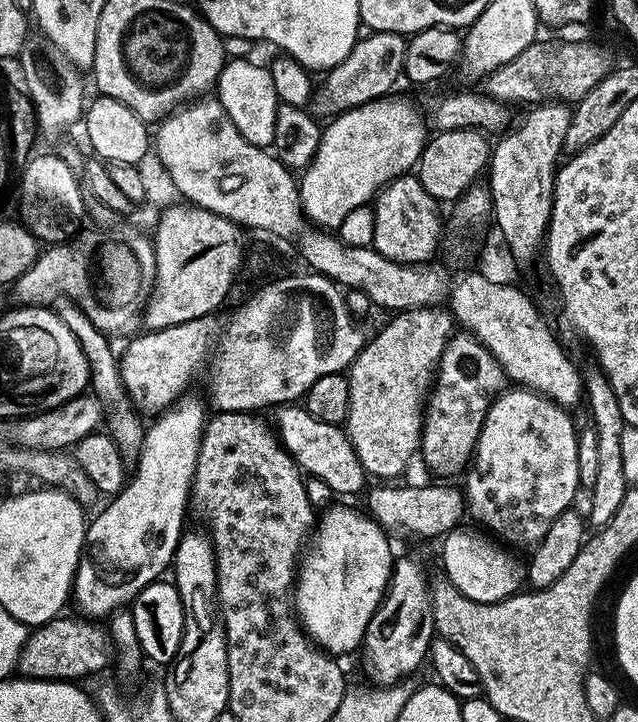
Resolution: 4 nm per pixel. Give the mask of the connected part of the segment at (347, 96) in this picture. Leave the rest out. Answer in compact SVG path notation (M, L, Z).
M370 32L366 35L366 38L357 39L350 54L336 67L341 76L328 90L331 102L338 105L338 108L351 107L354 101L368 103L389 95L396 80L403 75L407 48L405 35L399 32Z

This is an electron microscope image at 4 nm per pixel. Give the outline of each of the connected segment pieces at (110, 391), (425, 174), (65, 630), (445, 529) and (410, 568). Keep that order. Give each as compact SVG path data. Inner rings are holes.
M58 295L50 301L50 307L58 318L63 320L63 324L68 326L70 332L78 338L82 352L86 355L89 375L89 389L97 401L101 411L107 413L105 431L115 442L122 454L127 467L135 467L141 448L144 445L144 422L141 422L141 415L137 412L132 400L124 391L124 384L121 382L119 361L116 354L108 342L109 337L97 330L90 318L87 318L82 309L65 295Z
M475 128L454 129L449 132L437 131L425 143L420 153L418 179L420 185L433 196L437 202L455 202L464 196L472 187L472 180L485 175L490 159L490 140L484 137L483 131Z
M57 618L48 624L31 629L24 652L20 655L18 672L29 680L66 680L83 681L83 676L92 676L114 660L113 643L109 629L92 618L64 620ZM102 624L102 625L100 625Z
M379 485L380 488L367 493L369 515L381 528L389 533L410 532L424 538L437 538L453 531L466 512L463 491L452 486L400 486Z
M397 559L392 566L388 590L378 610L370 618L364 635L364 672L376 686L391 686L401 683L428 658L428 647L434 639L432 617L432 590L430 576L416 560Z

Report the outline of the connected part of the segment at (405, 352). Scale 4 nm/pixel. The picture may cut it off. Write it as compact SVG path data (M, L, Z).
M429 306L426 308L412 308L408 312L402 312L393 315L393 320L377 334L376 337L369 339L364 345L364 349L357 354L356 361L352 363L351 368L347 369L346 379L348 389L350 390L350 406L348 407L348 416L343 422L343 427L346 429L348 441L354 446L354 454L358 454L358 462L362 462L365 473L369 477L381 476L381 481L395 481L395 476L400 476L408 468L408 463L412 460L412 455L417 455L420 447L420 430L422 427L422 407L426 400L426 393L429 391L433 372L439 365L440 358L444 353L444 347L448 345L449 340L454 335L454 317L451 311L445 310L440 306Z

